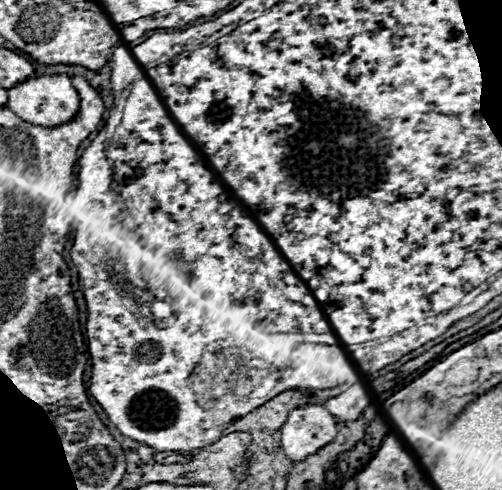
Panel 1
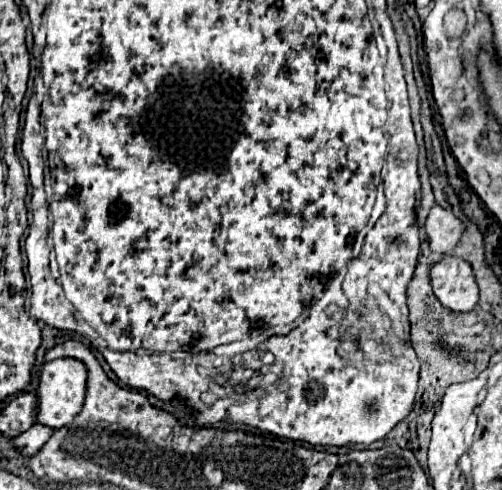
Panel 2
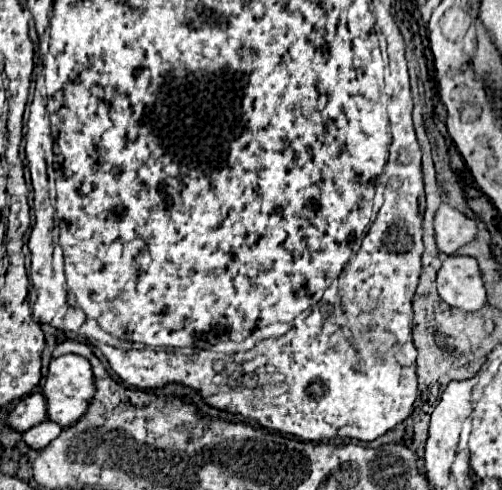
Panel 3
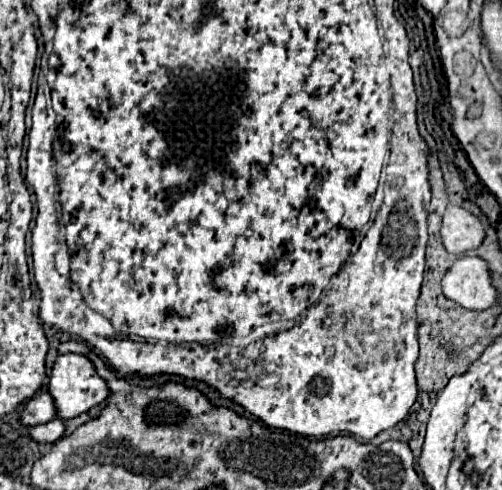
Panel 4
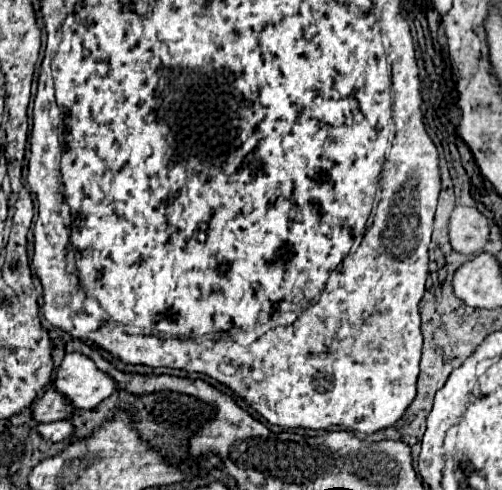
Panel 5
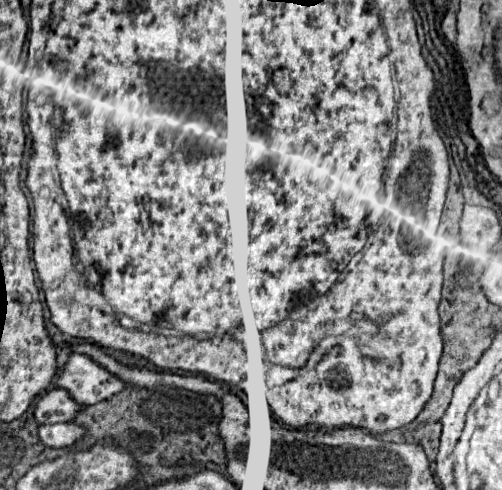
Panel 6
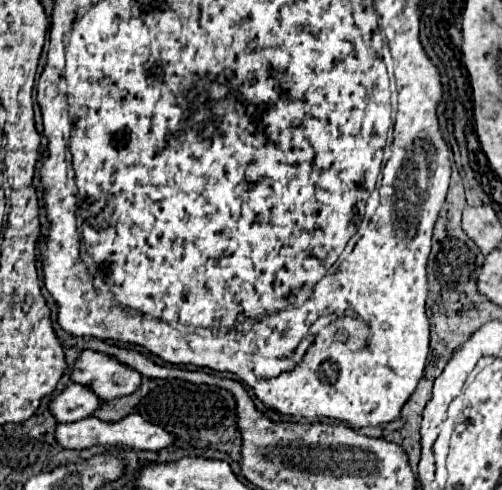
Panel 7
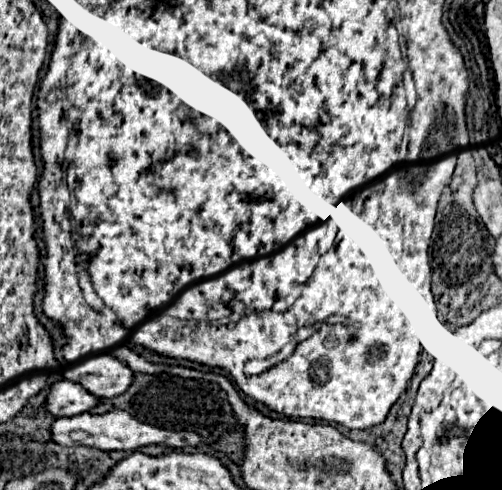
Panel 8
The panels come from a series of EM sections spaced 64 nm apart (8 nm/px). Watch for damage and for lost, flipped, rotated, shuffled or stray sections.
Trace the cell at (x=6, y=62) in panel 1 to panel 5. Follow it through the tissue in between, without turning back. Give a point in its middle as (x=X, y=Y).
(x=54, y=407)

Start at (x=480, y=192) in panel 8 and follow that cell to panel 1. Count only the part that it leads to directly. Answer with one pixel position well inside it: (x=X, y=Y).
(x=350, y=406)

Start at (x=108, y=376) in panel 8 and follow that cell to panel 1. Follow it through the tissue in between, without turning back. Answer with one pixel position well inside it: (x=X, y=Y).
(x=51, y=102)

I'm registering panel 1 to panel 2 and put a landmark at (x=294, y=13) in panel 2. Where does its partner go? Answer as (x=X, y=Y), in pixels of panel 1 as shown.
(x=471, y=205)

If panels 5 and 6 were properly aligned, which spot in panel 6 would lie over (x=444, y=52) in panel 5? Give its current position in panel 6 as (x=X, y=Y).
(x=446, y=50)

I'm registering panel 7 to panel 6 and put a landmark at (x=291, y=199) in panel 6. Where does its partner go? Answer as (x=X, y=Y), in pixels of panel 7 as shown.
(x=277, y=197)

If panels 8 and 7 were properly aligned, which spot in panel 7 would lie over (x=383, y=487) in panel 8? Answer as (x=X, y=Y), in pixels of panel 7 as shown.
(x=396, y=478)

